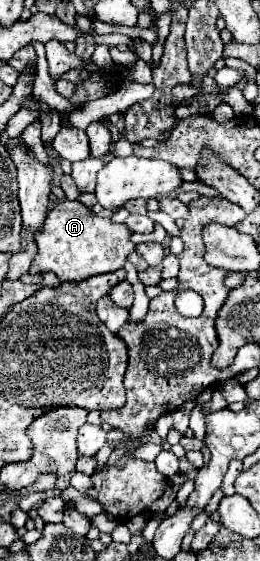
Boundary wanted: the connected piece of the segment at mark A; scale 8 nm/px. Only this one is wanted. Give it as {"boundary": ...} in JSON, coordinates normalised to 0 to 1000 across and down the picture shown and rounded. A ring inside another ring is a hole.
{"boundary":[[[304,358],[219,362],[181,383],[165,408],[135,419],[150,451],[119,472],[119,490],[212,487],[235,504],[250,501],[319,501],[388,487],[450,483],[481,472],[496,451],[519,447],[519,437],[496,430],[504,412],[473,401],[442,401],[419,390],[373,390],[373,383],[312,365]]]}

